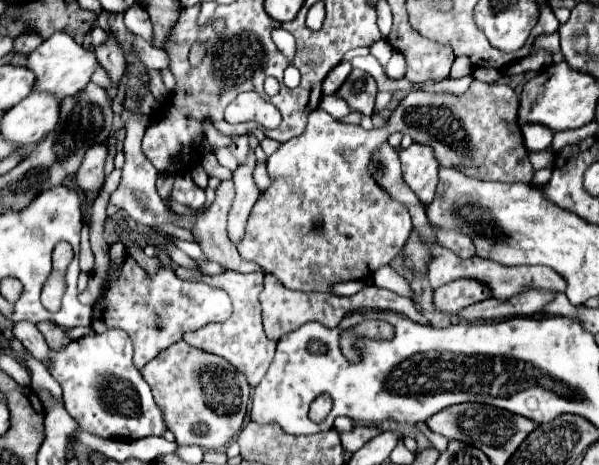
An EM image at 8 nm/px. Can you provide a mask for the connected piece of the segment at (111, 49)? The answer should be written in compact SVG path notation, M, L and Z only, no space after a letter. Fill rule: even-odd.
M109 37L101 47L95 49L95 53L97 53L97 59L101 61L103 69L109 73L109 79L111 79L111 83L113 83L113 87L107 89L107 91L109 91L109 99L113 99L113 95L115 95L115 91L117 91L117 85L119 85L123 73L125 73L125 67L127 67L123 49L121 49L121 45L115 41L115 37Z

